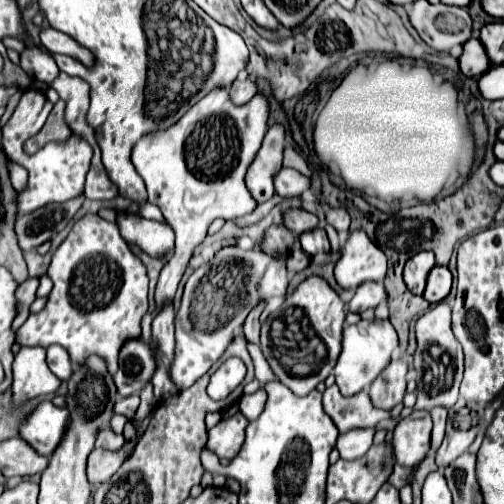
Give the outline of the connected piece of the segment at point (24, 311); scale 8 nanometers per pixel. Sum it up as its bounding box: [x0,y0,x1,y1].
[14,277,38,327]

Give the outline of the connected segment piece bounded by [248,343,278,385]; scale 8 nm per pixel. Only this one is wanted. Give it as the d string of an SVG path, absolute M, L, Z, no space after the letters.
M248 343L248 351L250 351L252 359L254 359L256 379L258 379L262 385L266 385L266 383L270 383L270 381L278 381L278 377L276 377L276 375L274 375L274 371L270 369L268 361L264 359L264 355L262 355L260 347L258 347L258 345L252 345L252 343Z

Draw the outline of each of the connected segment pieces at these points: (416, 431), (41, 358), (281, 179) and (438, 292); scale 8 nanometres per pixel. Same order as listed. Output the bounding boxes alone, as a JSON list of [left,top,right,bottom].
[[392,411,432,467],[12,347,60,407],[274,169,310,197],[424,265,452,303]]

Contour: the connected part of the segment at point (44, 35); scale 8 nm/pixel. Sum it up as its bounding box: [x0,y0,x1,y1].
[40,27,94,67]

